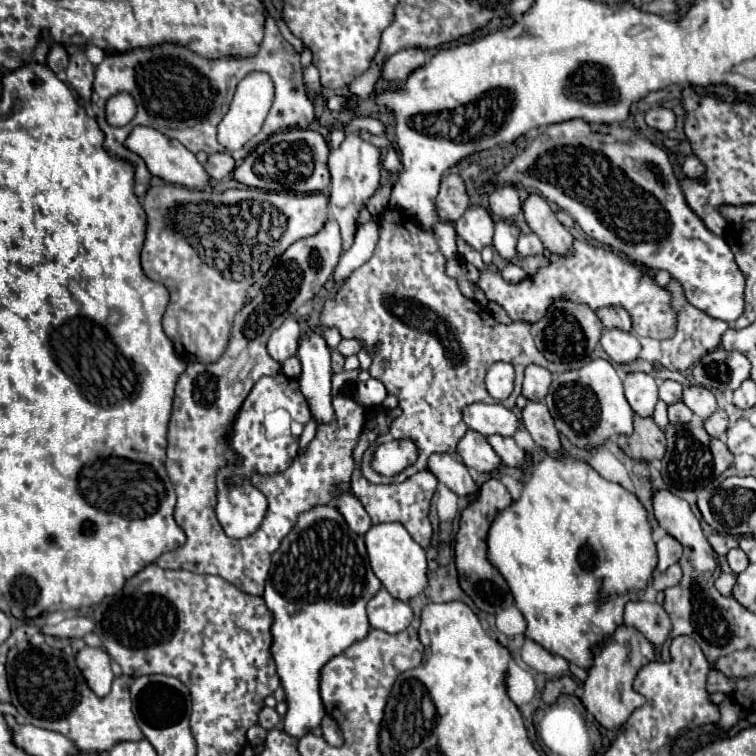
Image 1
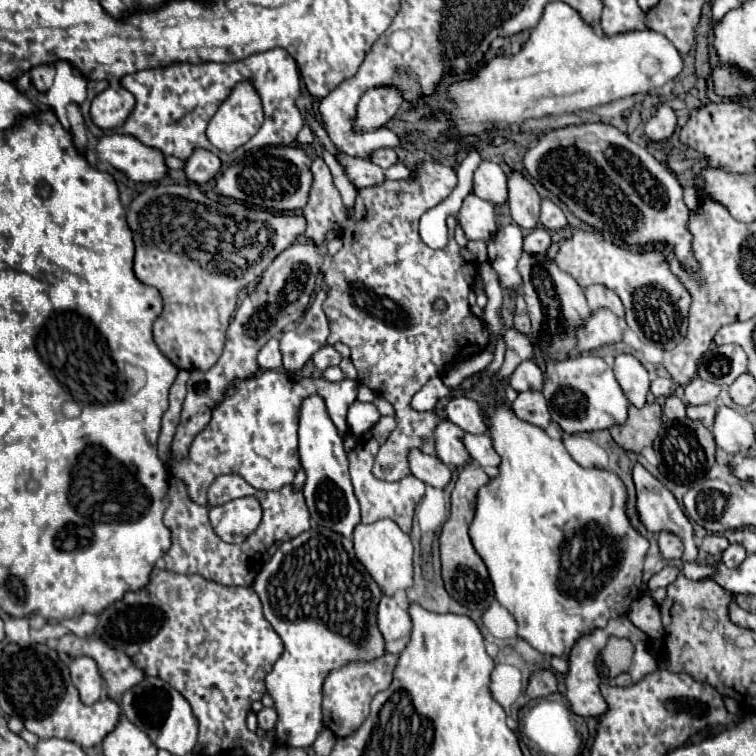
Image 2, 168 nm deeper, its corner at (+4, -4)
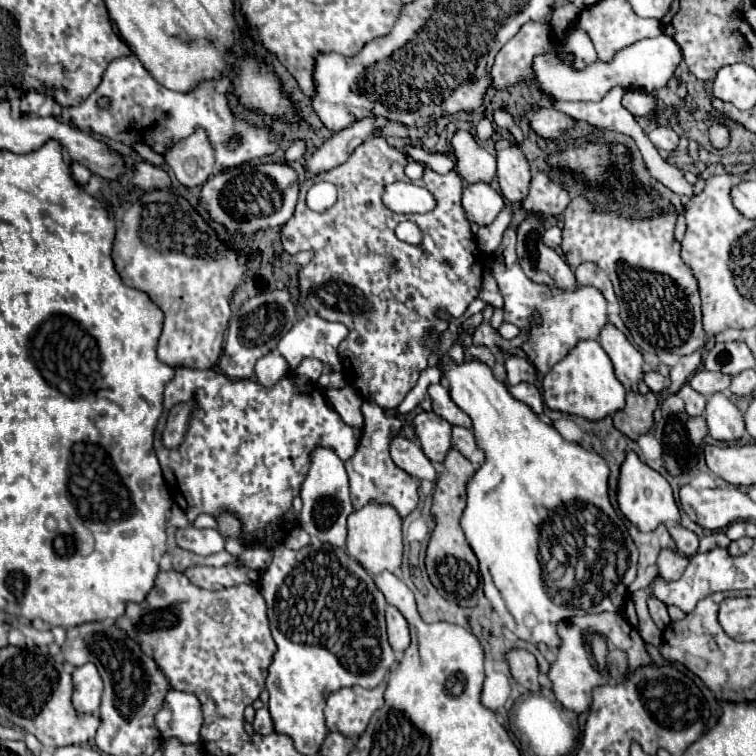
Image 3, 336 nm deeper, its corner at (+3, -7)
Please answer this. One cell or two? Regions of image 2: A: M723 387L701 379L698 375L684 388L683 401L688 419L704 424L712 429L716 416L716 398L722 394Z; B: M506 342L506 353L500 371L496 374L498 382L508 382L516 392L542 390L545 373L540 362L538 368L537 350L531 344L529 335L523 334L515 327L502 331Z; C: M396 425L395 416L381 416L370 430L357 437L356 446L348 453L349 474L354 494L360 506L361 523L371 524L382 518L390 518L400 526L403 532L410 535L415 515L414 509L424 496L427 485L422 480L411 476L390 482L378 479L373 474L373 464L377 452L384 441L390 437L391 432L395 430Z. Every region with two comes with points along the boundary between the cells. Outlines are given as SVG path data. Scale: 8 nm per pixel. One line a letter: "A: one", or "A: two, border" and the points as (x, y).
A: two, border (713, 404), (699, 404), (686, 405)
B: two, border (535, 359), (524, 359), (507, 377), (506, 381)
C: one

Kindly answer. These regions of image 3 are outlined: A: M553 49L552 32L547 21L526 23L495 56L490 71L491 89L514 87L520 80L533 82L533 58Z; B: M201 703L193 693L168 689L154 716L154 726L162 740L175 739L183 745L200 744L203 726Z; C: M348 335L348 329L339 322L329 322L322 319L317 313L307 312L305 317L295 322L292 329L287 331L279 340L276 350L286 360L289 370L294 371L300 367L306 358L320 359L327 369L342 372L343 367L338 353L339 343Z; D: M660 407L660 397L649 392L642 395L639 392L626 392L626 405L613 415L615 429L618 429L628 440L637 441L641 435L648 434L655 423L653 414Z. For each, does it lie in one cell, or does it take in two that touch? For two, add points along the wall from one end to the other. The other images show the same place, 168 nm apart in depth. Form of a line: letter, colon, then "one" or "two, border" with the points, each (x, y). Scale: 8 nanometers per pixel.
A: one
B: one
C: one
D: one

